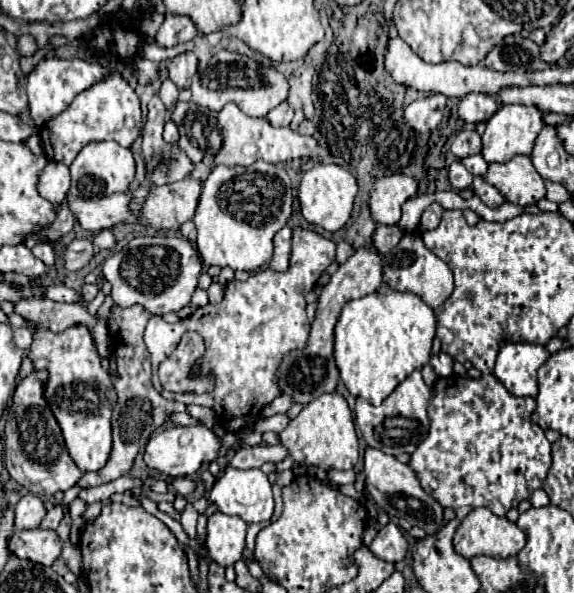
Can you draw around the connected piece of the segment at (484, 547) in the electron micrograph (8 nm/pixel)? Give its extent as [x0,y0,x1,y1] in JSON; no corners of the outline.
[453,508,525,560]

